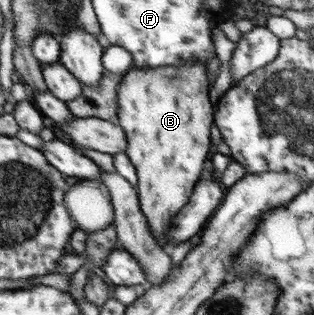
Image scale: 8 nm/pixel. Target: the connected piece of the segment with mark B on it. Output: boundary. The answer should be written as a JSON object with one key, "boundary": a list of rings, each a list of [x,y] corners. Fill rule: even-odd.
{"boundary":[[[195,62],[192,66],[175,68],[135,68],[121,76],[119,87],[119,125],[127,137],[125,152],[135,166],[140,207],[144,213],[152,236],[164,247],[168,245],[169,231],[173,229],[173,219],[188,205],[191,191],[201,177],[203,165],[211,147],[211,123],[213,123],[213,107],[207,95],[207,69],[203,63]]]}

